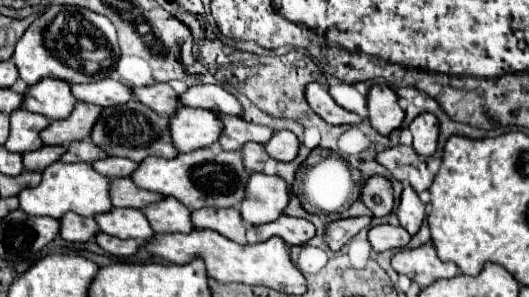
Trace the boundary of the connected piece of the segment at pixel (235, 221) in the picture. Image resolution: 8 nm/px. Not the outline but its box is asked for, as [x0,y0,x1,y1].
[192,209,246,245]

